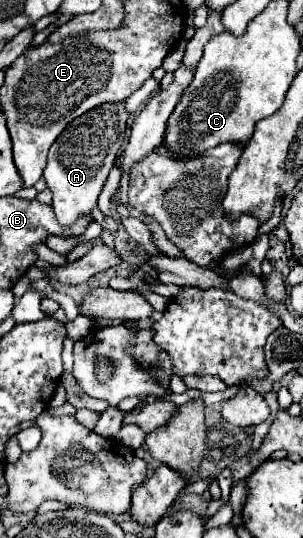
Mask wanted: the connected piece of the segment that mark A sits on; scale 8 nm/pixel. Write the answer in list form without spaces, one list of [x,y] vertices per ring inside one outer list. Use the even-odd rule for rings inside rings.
[[[101,104],[99,108],[93,108],[91,112],[85,112],[83,116],[75,118],[61,134],[59,138],[53,142],[51,150],[49,150],[49,162],[47,168],[43,172],[43,178],[47,182],[47,188],[53,192],[53,210],[57,214],[57,220],[61,226],[69,228],[73,226],[81,216],[91,216],[93,208],[97,206],[97,198],[107,182],[109,170],[115,164],[115,156],[125,140],[125,126],[127,126],[127,118],[129,114],[125,112],[125,104]]]

